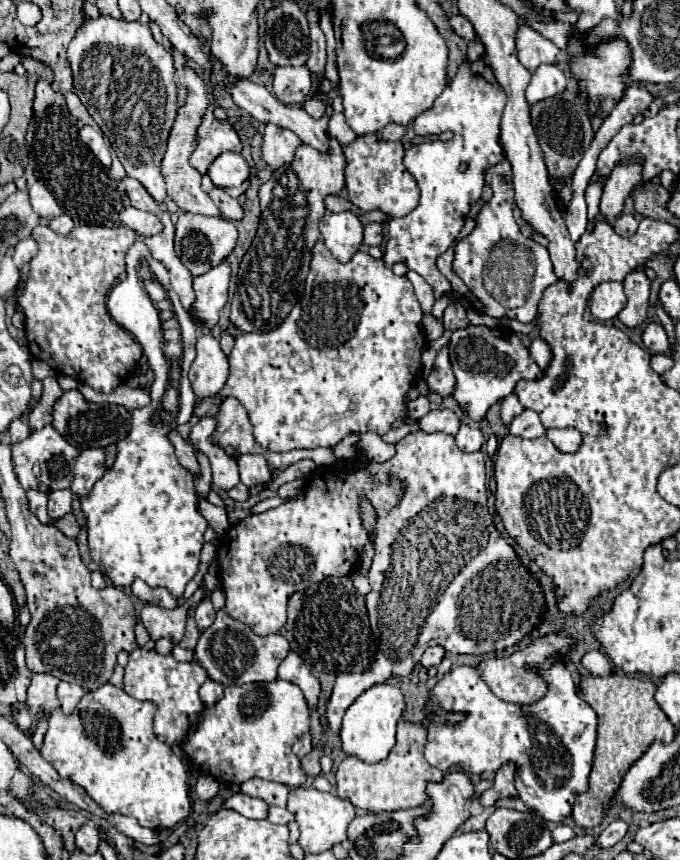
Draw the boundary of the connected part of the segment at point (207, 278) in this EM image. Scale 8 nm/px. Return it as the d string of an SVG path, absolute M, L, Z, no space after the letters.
M223 260L219 266L211 268L207 274L197 276L193 280L193 288L197 294L195 300L195 314L203 320L203 330L211 330L219 320L219 310L227 304L231 280L231 264Z

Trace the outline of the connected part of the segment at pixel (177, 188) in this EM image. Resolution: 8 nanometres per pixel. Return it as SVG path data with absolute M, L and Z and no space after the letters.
M185 66L181 70L181 84L187 90L187 98L185 98L185 104L177 110L177 118L175 118L175 124L171 128L171 134L169 134L169 140L167 140L167 150L165 150L165 156L163 156L163 178L165 178L165 184L167 184L167 194L179 206L179 210L183 210L183 212L195 212L195 214L203 214L203 216L223 218L221 210L213 204L213 200L201 188L203 174L189 164L189 158L195 150L197 128L199 128L199 124L205 116L205 110L213 102L213 94L209 94L209 84L203 80L203 76L199 76L191 66Z

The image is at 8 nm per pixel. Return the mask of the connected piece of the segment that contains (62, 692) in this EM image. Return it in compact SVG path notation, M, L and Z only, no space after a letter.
M61 682L57 686L57 698L61 702L61 710L63 714L71 714L73 708L79 704L79 700L83 698L85 690L79 684L69 684L69 682Z

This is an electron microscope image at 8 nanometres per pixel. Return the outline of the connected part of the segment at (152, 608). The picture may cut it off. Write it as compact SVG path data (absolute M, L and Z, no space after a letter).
M198 588L193 596L185 602L185 606L177 606L173 610L167 610L167 608L161 608L161 606L155 606L155 604L145 604L139 612L139 618L141 618L143 626L147 628L149 636L153 640L171 638L177 644L183 638L183 632L185 632L187 610L201 601L203 594L205 594L203 588Z

